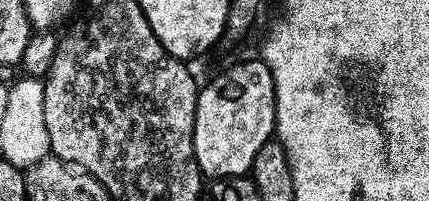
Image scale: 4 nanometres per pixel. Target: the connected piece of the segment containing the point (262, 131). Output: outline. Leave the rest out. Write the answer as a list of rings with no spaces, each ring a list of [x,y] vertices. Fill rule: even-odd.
[[[246,60],[220,73],[198,93],[194,149],[203,177],[216,181],[250,176],[254,171],[256,154],[275,139],[277,126],[276,82],[265,60]]]

